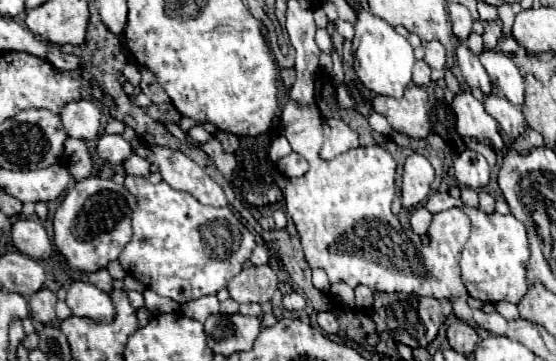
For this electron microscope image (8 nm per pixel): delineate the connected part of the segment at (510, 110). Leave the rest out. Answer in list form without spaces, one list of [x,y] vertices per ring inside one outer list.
[[[487,94],[483,96],[483,106],[487,110],[487,114],[491,114],[499,126],[503,128],[503,132],[513,140],[519,134],[525,132],[525,120],[523,120],[523,112],[521,106],[511,104],[505,98],[499,98],[495,94]]]

